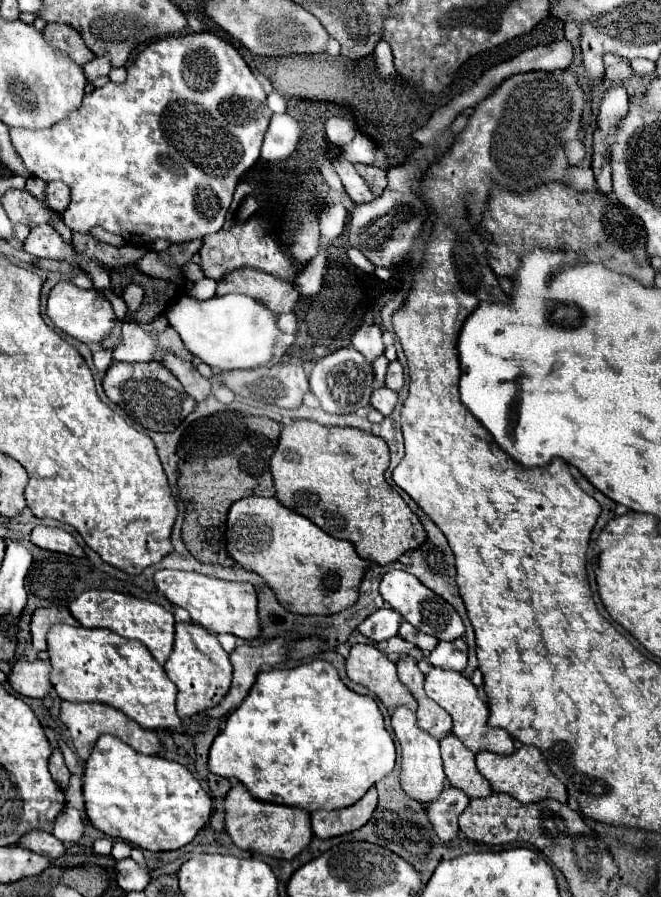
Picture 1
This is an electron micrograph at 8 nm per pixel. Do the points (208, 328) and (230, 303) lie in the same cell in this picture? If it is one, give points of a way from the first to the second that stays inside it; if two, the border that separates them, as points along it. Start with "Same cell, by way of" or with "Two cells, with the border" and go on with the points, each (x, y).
Same cell, by way of (218, 315)

